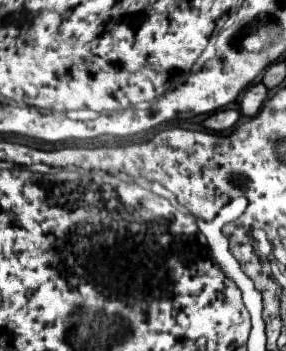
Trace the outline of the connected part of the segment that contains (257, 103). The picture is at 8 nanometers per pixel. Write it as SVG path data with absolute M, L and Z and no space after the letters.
M263 82L249 86L249 90L243 94L243 100L241 100L241 112L245 116L255 116L259 112L259 108L263 106L263 102L267 100L267 92L269 90Z

